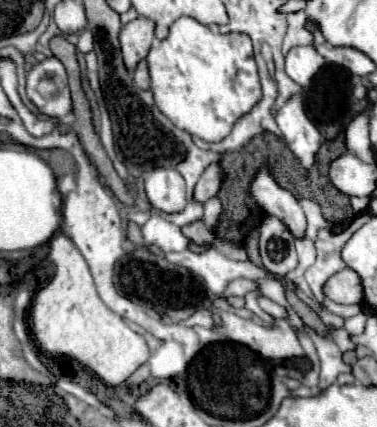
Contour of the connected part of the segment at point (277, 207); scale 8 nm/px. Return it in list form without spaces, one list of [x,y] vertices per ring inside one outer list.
[[[260,168],[252,186],[252,196],[258,206],[266,212],[276,216],[286,224],[286,228],[294,234],[294,238],[306,236],[306,216],[298,200],[284,188],[280,188],[274,178],[270,176],[268,168]]]

